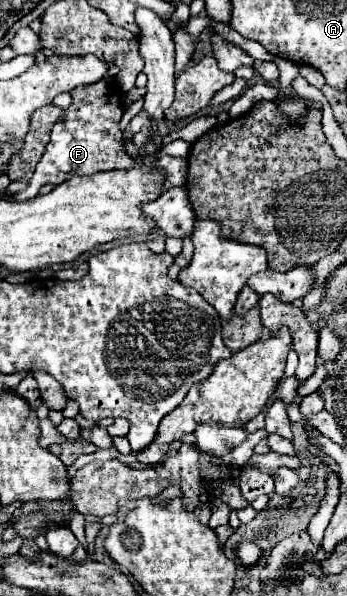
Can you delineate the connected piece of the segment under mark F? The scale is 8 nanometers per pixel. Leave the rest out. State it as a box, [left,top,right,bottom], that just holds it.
[16,73,134,201]

